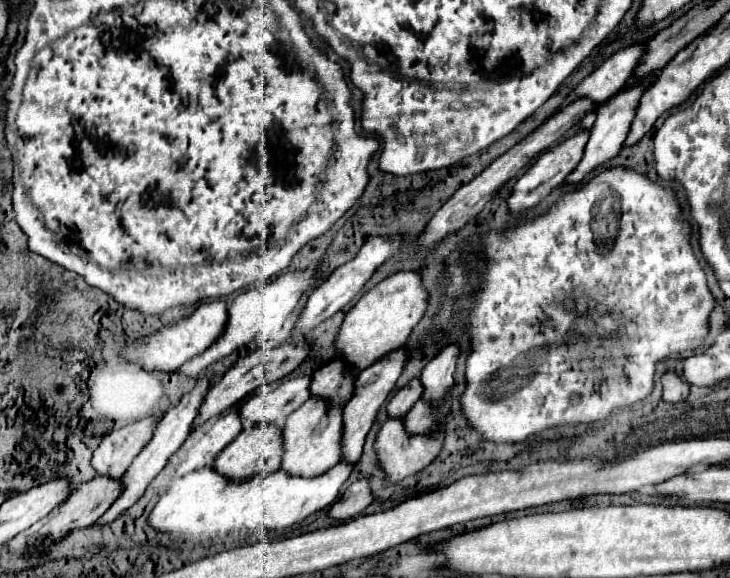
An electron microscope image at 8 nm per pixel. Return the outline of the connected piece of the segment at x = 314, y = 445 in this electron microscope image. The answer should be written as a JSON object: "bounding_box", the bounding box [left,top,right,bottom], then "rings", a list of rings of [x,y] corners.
{"bounding_box":[282,399,342,477],"rings":[[[308,399],[298,411],[288,415],[282,425],[282,465],[284,473],[294,477],[318,477],[330,467],[340,463],[340,435],[342,435],[342,409],[322,403],[322,399]]]}

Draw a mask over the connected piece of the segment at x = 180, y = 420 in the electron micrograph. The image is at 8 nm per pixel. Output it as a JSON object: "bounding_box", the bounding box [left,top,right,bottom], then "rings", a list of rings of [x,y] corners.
{"bounding_box":[98,379,208,527],"rings":[[[202,379],[198,385],[196,385],[196,389],[194,391],[190,391],[188,395],[184,395],[182,399],[180,399],[180,403],[176,403],[172,409],[168,409],[164,415],[162,415],[162,419],[158,421],[158,425],[156,425],[156,429],[154,429],[154,433],[152,433],[152,439],[148,441],[148,445],[134,457],[134,461],[130,463],[130,467],[126,469],[126,473],[122,475],[122,479],[120,479],[120,487],[122,487],[122,491],[120,491],[120,497],[114,501],[114,505],[110,505],[110,509],[98,519],[98,527],[106,527],[106,525],[110,525],[110,523],[114,523],[126,509],[130,509],[144,493],[146,493],[146,489],[148,489],[148,485],[152,483],[152,479],[164,469],[164,465],[166,465],[166,461],[168,461],[168,457],[186,441],[186,437],[188,437],[188,433],[192,431],[192,421],[194,421],[194,417],[196,417],[196,411],[198,411],[198,407],[200,407],[200,403],[202,403],[202,399],[204,399],[204,393],[208,391],[208,381],[206,379]]]}

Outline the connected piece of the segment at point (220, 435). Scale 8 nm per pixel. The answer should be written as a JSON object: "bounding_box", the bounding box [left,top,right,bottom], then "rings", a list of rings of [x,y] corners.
{"bounding_box":[176,411,242,477],"rings":[[[230,411],[222,415],[212,429],[188,451],[186,459],[176,469],[176,477],[184,477],[186,473],[192,473],[196,469],[202,469],[210,465],[216,455],[242,431],[242,421],[236,411]]]}

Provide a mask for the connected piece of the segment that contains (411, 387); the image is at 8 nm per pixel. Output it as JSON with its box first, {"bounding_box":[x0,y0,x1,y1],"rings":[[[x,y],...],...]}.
{"bounding_box":[386,379,422,419],"rings":[[[412,379],[406,387],[402,387],[392,399],[390,403],[386,405],[386,411],[388,411],[388,417],[394,417],[394,419],[400,419],[404,417],[412,405],[420,399],[422,395],[422,385],[420,385],[420,379]]]}

